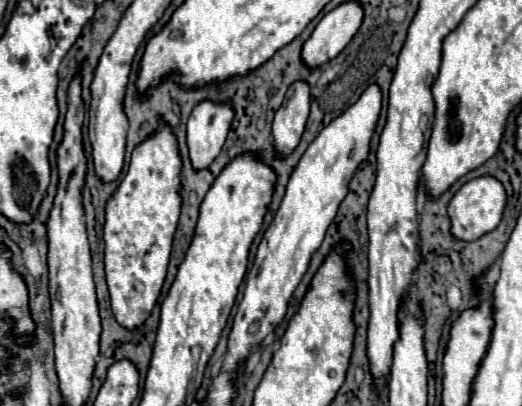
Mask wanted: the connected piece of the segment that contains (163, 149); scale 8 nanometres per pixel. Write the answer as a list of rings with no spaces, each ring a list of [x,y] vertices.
[[[166,126],[134,150],[128,174],[106,204],[104,264],[112,312],[118,324],[130,330],[142,326],[150,318],[162,292],[172,238],[180,216],[180,166],[176,136]]]

